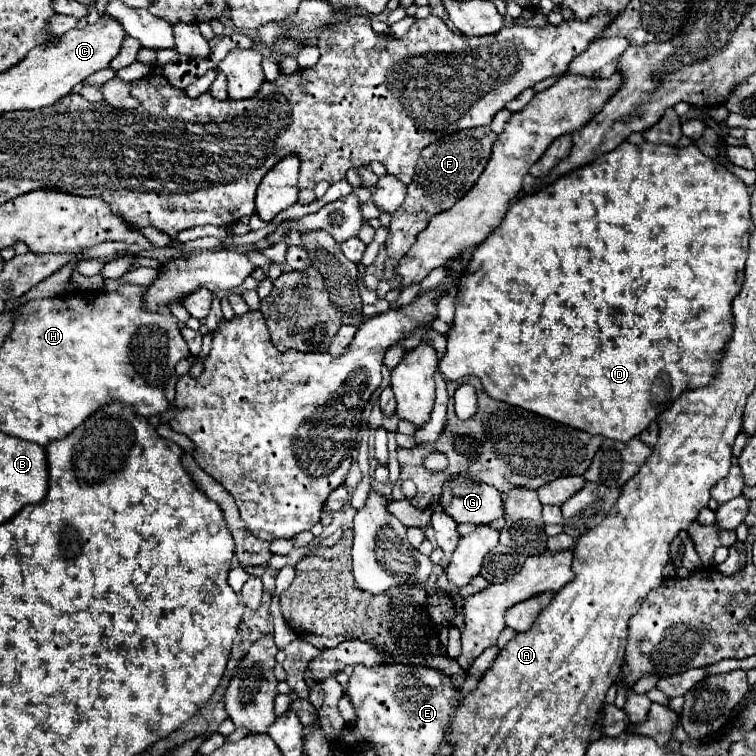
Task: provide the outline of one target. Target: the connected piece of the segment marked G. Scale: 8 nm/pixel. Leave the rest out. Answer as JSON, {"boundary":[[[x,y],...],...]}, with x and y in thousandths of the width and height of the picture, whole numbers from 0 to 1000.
{"boundary":[[[618,628],[594,631],[586,642],[583,671],[604,692],[642,694],[668,681],[663,652],[639,636],[626,636],[626,631]]]}

